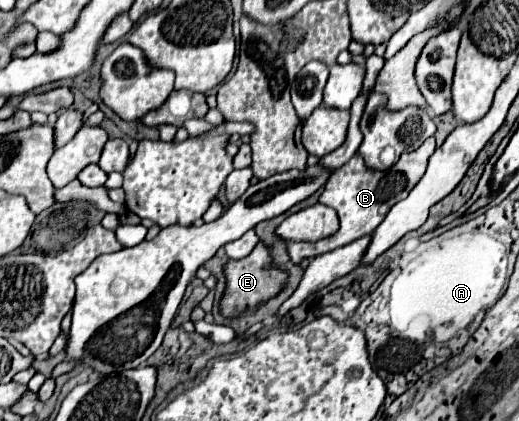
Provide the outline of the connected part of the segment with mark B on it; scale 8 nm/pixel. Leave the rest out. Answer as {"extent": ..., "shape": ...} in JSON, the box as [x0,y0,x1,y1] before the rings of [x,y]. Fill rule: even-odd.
{"extent":[289,136,435,264],"shape":[[[431,136],[415,152],[401,154],[399,162],[395,166],[391,166],[389,170],[383,170],[383,172],[367,170],[363,166],[363,158],[359,158],[359,154],[355,154],[351,158],[351,162],[347,162],[347,166],[343,166],[343,170],[337,170],[329,176],[325,190],[319,196],[319,202],[325,202],[329,208],[333,208],[337,212],[339,222],[341,222],[339,232],[333,234],[331,238],[325,238],[323,242],[317,242],[317,244],[289,244],[291,260],[295,264],[299,264],[301,258],[313,258],[313,256],[331,252],[339,246],[345,246],[357,238],[373,234],[375,228],[385,220],[391,206],[397,204],[399,200],[407,198],[411,188],[421,180],[433,152],[435,152],[435,138]]]}

